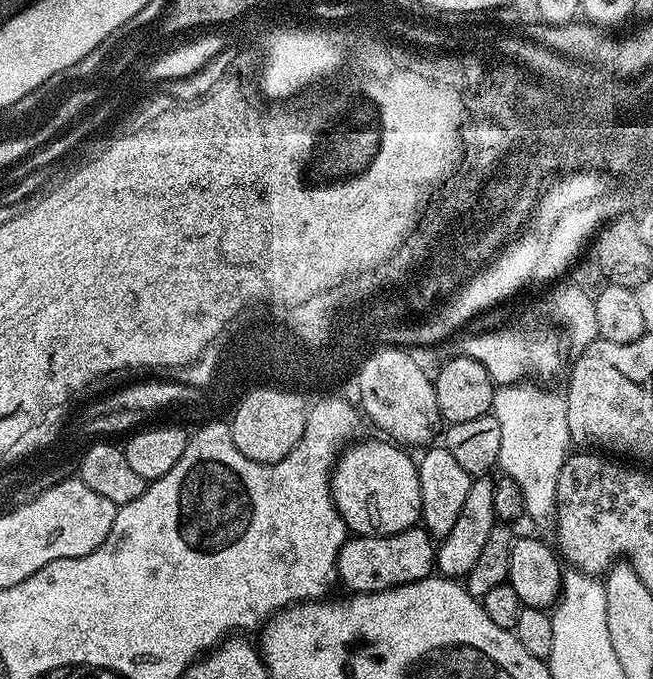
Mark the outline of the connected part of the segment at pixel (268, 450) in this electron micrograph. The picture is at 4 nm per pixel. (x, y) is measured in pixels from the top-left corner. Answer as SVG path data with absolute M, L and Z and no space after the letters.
M253 386L247 389L239 397L240 405L236 408L236 413L230 419L234 446L259 464L277 464L302 438L306 430L308 421L308 409L310 404L302 404L296 400L295 396L287 396L279 392L260 392Z

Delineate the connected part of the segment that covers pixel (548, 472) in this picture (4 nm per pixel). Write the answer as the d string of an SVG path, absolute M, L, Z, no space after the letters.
M521 382L497 387L492 399L491 415L498 418L498 426L502 426L502 450L500 451L499 471L518 482L518 490L522 490L524 510L527 519L537 520L544 524L556 515L556 487L558 474L568 461L570 449L573 447L570 438L570 426L566 422L566 402L561 393L547 392L547 387L536 382Z

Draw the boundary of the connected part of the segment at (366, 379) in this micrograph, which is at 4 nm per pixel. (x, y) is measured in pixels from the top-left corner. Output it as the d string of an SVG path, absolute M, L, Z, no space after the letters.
M403 347L379 348L370 354L371 360L368 361L367 368L364 368L360 380L363 384L364 396L362 412L367 419L369 416L385 432L381 432L385 437L391 438L397 445L424 444L423 446L428 446L433 443L432 435L435 434L436 427L438 427L438 432L442 424L438 410L436 386L433 377L424 373L423 366L411 354L413 354L411 351L405 350Z

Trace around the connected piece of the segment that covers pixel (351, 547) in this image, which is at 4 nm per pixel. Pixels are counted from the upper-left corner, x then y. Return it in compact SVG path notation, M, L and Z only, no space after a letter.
M423 527L407 528L389 536L353 535L344 541L338 554L336 575L349 593L381 592L410 582L424 580L433 575L436 567L436 549L433 537Z

